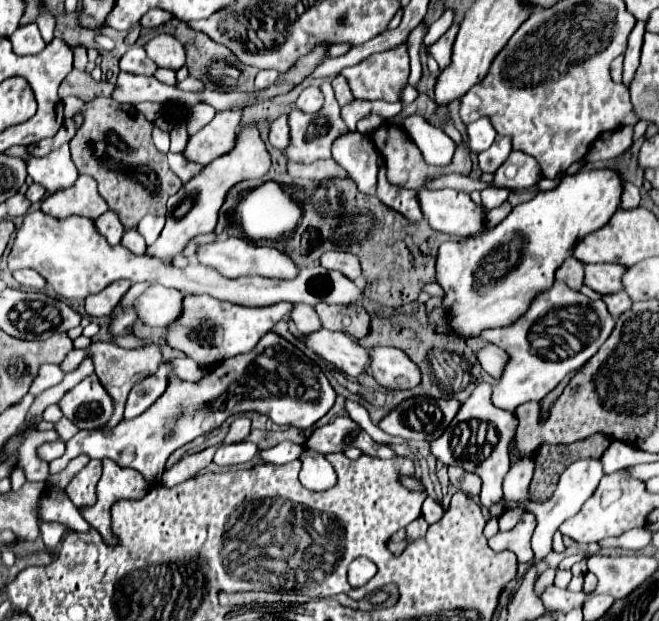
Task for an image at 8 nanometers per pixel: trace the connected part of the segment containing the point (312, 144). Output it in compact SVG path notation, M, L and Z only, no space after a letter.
M322 83L322 93L324 93L324 105L318 113L310 115L310 113L302 113L300 109L292 109L288 115L288 123L290 123L290 145L284 151L284 155L290 161L298 161L298 163L314 163L318 159L328 159L332 157L332 141L344 133L348 133L346 123L340 117L340 105L334 97L331 83Z

